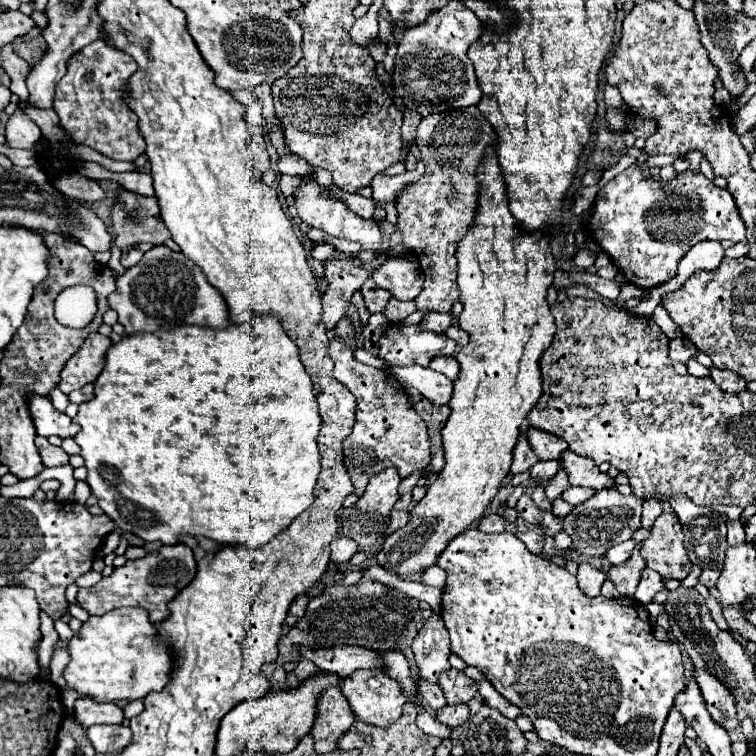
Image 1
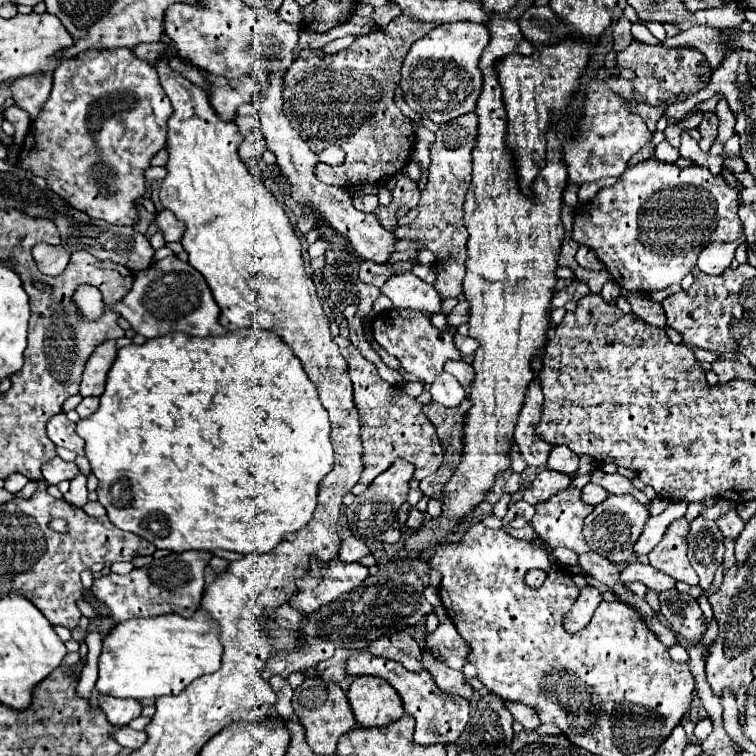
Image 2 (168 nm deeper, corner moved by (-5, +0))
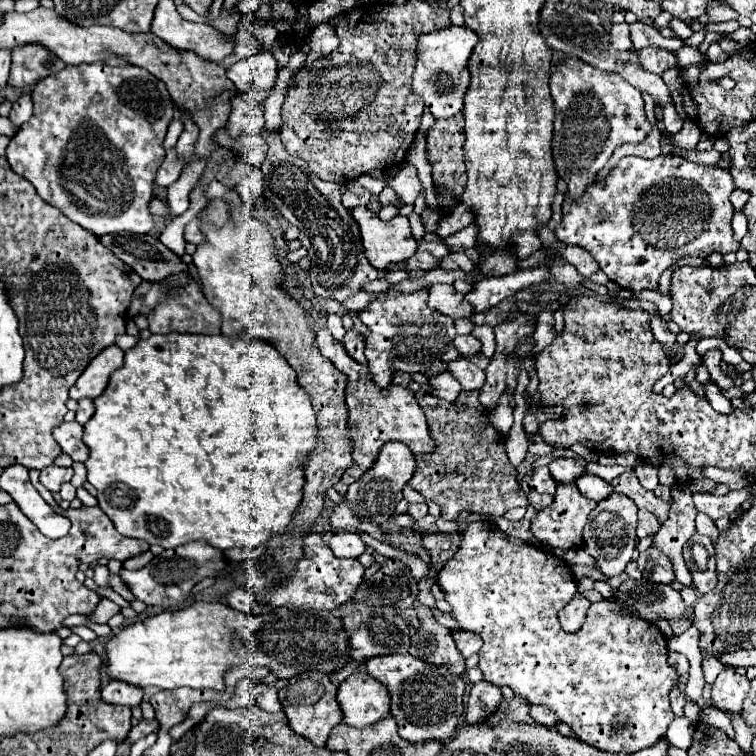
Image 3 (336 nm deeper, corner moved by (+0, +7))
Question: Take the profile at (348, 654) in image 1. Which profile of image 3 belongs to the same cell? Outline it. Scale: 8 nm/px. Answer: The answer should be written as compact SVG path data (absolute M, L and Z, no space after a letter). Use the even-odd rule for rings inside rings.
M387 655L369 657L365 671L381 681L391 695L391 715L397 721L399 735L411 743L421 741L447 741L463 715L463 693L465 681L449 673L445 667L429 665L413 655Z

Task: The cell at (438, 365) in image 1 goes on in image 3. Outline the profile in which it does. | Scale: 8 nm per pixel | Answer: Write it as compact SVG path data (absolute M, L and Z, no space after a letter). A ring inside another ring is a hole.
M459 357L455 361L449 361L447 371L453 373L453 377L457 381L461 381L463 391L471 391L471 389L481 389L485 383L485 371L479 369L471 359L467 357Z

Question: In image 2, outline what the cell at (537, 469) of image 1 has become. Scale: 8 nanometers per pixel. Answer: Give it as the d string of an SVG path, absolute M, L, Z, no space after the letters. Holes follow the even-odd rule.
M544 470L536 476L536 480L524 490L524 500L528 504L538 504L538 502L546 502L550 496L554 496L556 492L564 490L570 484L568 476L560 476L560 472L552 472L552 470Z

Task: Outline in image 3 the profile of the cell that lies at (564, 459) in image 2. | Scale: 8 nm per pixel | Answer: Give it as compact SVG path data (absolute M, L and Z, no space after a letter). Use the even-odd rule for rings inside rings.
M559 457L549 463L549 471L559 483L571 483L583 475L583 463L575 457Z

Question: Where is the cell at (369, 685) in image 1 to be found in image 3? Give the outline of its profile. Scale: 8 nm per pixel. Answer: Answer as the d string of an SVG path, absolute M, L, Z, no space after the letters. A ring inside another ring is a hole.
M365 671L349 675L339 685L337 701L343 711L343 721L357 729L387 717L391 709L387 687L383 687Z

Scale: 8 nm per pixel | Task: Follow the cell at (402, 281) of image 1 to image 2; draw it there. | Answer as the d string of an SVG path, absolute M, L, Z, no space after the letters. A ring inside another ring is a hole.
M412 272L392 276L380 292L394 302L394 308L408 308L408 310L424 310L430 314L448 314L442 310L442 298L434 286L422 282Z

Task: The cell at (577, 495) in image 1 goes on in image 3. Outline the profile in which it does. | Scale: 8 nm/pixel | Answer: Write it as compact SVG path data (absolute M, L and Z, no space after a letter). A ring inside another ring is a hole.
M587 473L583 477L579 477L577 487L585 497L589 497L593 501L603 501L605 497L609 497L613 493L613 487L607 481L603 481L597 475L587 475Z

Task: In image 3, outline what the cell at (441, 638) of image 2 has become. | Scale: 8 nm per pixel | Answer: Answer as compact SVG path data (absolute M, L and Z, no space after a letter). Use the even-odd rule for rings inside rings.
M455 629L451 631L451 635L455 637L455 645L461 651L463 657L471 657L481 649L481 637L471 633L471 631L463 631L463 629Z

